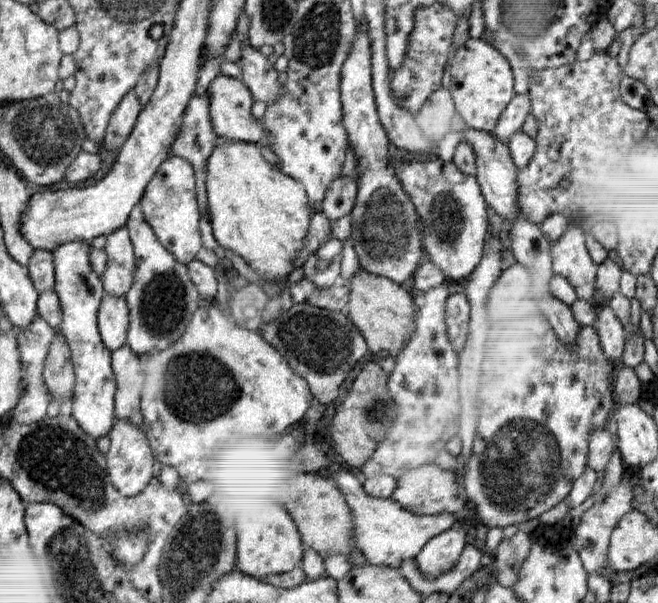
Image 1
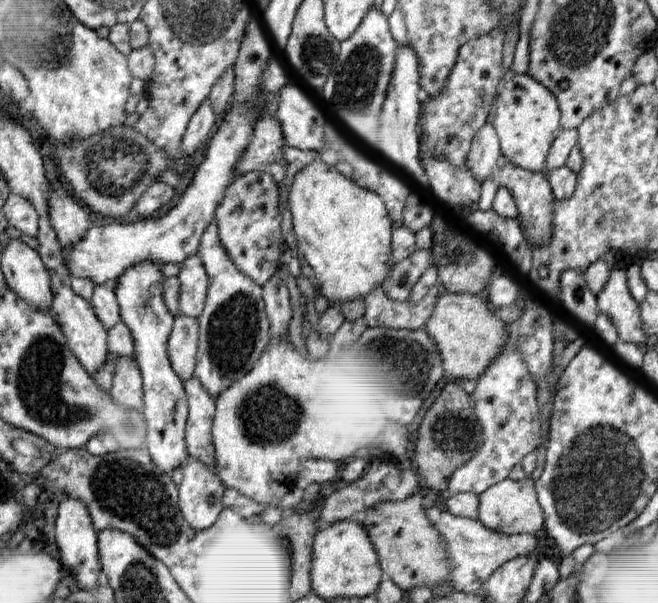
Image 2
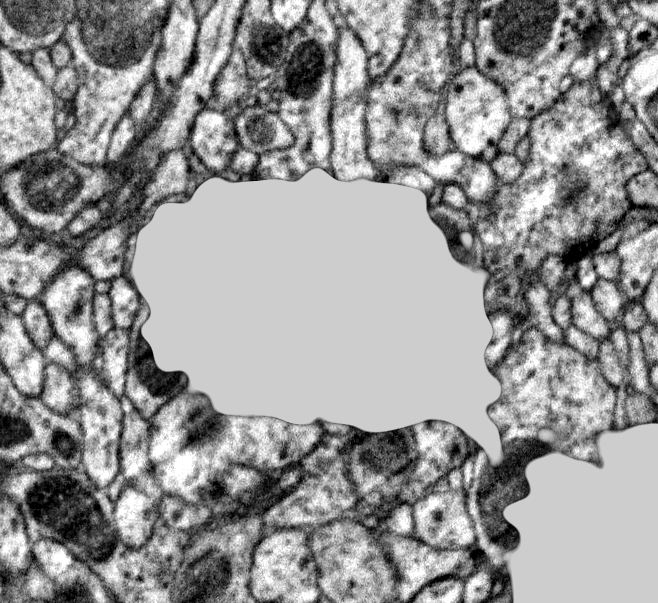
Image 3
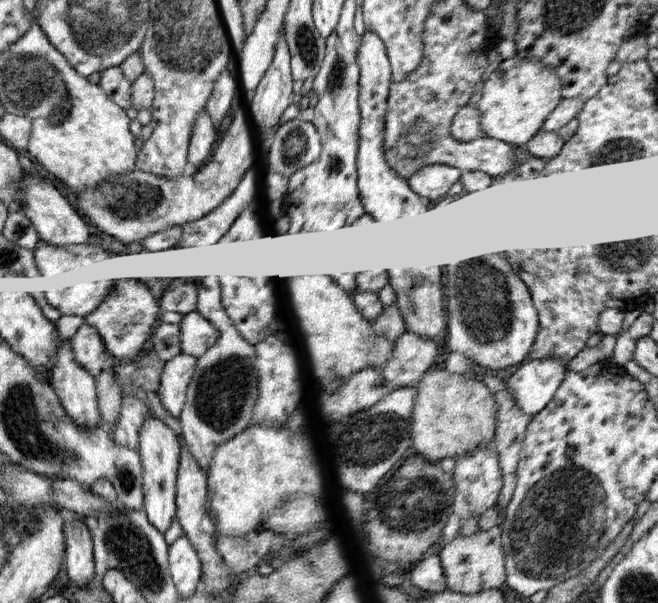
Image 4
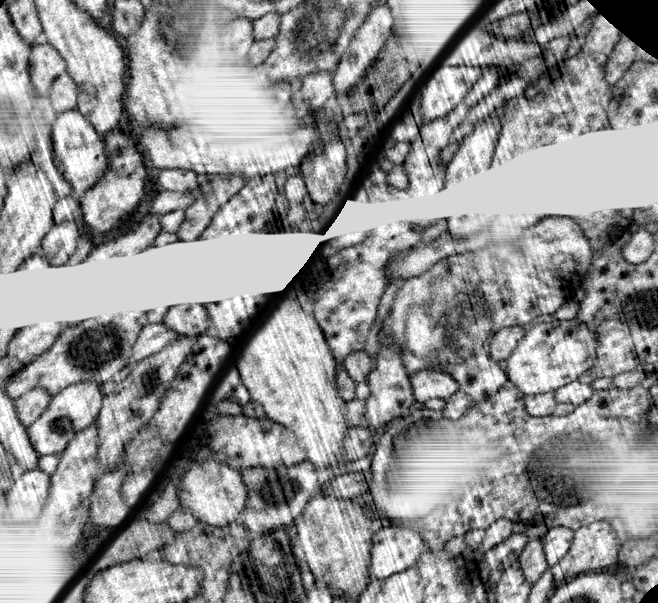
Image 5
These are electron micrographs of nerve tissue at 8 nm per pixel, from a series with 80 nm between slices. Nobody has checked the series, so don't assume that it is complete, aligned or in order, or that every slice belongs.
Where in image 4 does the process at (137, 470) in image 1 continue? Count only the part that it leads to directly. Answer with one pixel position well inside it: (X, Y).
(186, 569)

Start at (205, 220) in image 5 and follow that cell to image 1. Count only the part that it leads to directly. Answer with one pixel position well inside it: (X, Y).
(161, 304)

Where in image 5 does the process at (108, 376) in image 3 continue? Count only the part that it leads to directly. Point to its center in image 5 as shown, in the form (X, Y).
(156, 337)

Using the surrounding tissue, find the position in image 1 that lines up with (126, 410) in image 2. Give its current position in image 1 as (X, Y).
(54, 381)

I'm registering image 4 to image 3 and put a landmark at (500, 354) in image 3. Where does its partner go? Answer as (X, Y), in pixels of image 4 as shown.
(558, 387)

